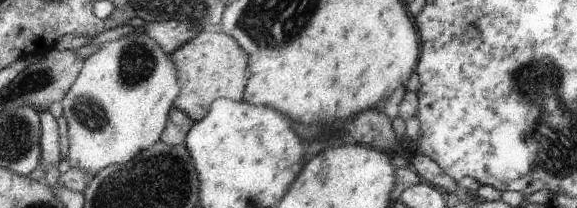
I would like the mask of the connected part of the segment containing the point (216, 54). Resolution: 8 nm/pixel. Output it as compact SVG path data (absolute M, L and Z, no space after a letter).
M197 31L195 37L191 37L177 51L173 51L169 59L173 59L173 65L177 67L181 95L177 95L177 101L173 103L173 111L169 111L169 123L165 123L165 131L161 131L159 139L161 143L175 147L175 145L183 145L189 127L205 119L205 115L209 115L209 107L217 103L217 99L241 101L249 73L247 73L245 51L237 45L233 37L227 37L221 31L215 33Z

